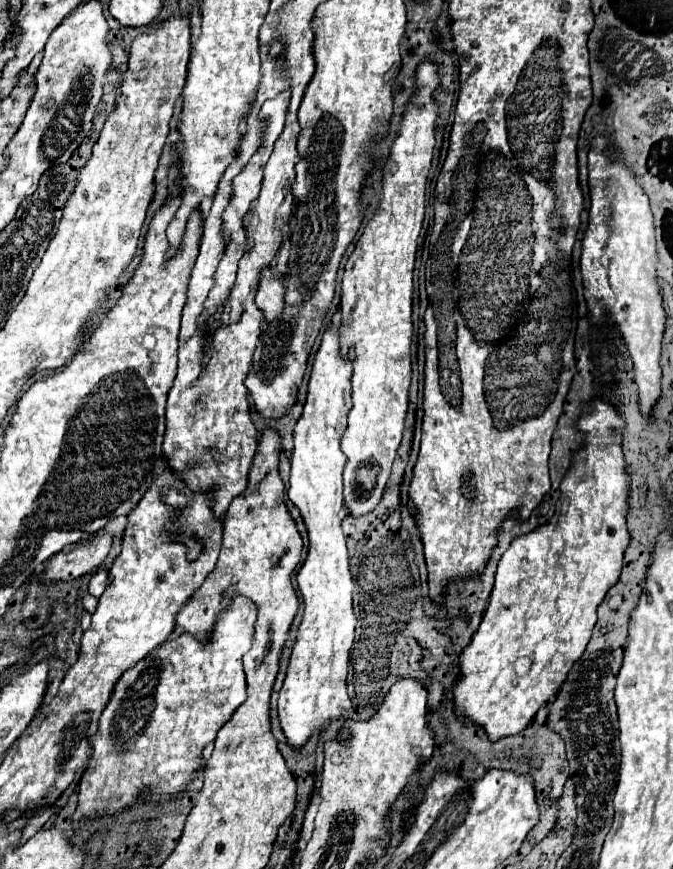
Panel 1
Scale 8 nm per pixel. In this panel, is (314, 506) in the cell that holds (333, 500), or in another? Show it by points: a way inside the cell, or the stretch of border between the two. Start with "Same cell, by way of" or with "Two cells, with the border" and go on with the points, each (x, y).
Same cell, by way of (323, 501)

